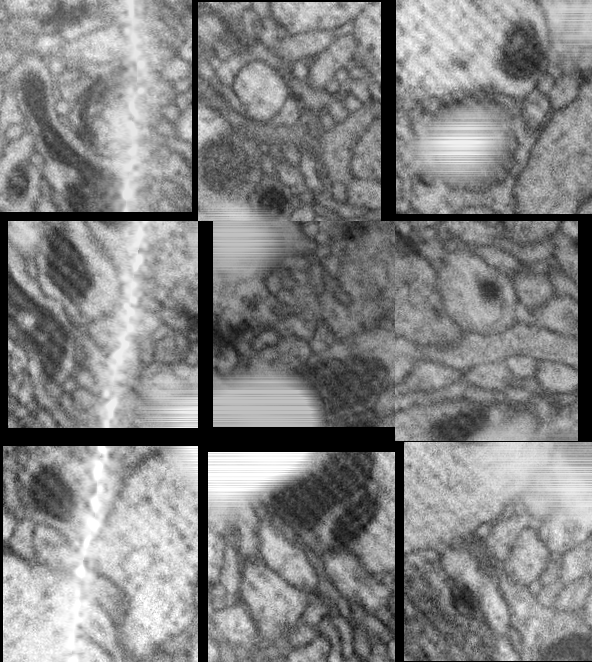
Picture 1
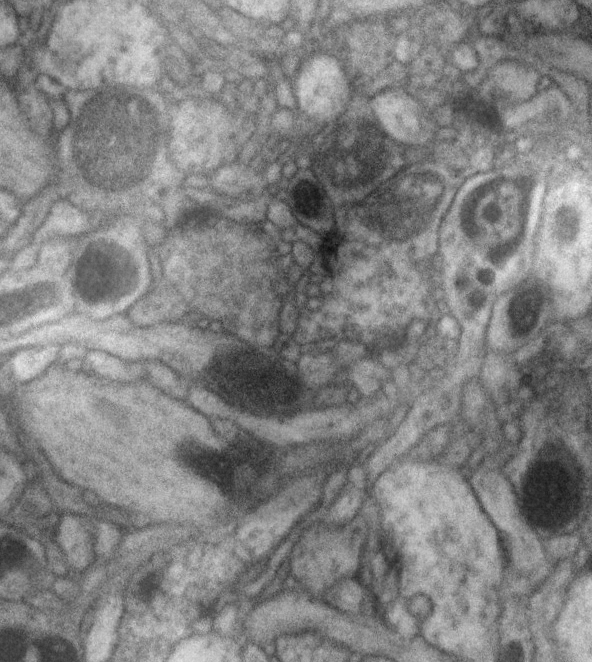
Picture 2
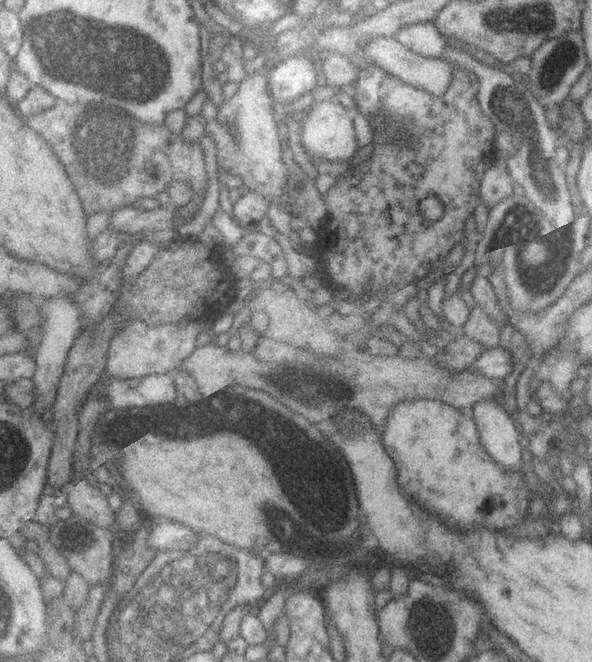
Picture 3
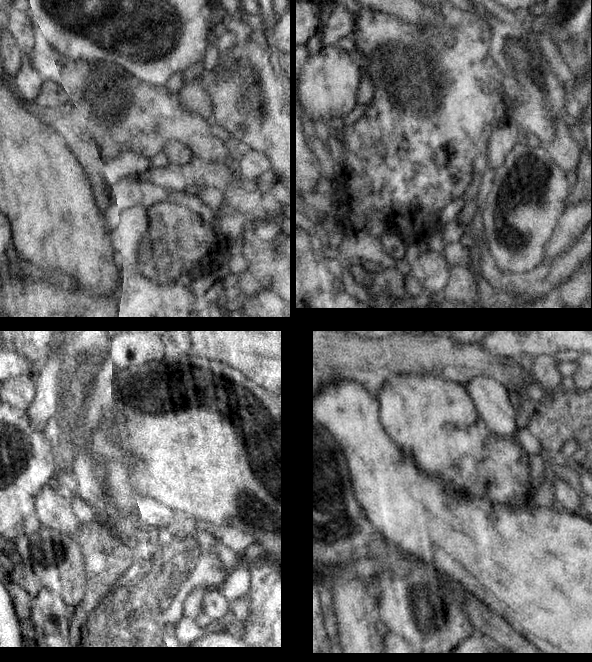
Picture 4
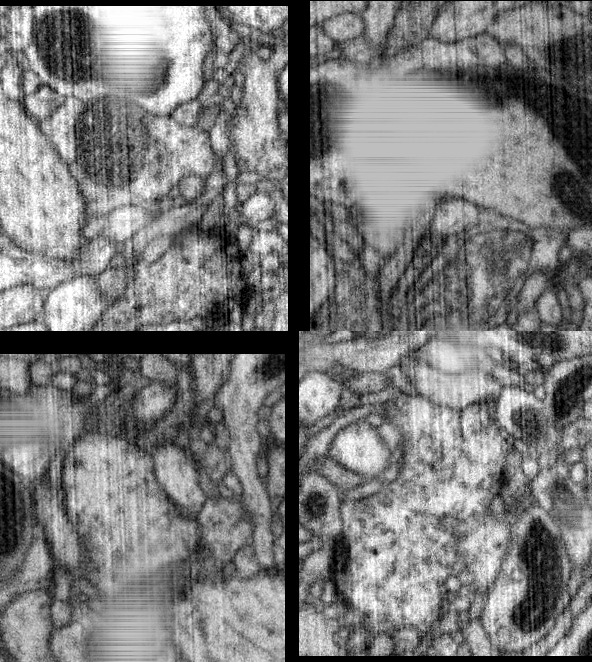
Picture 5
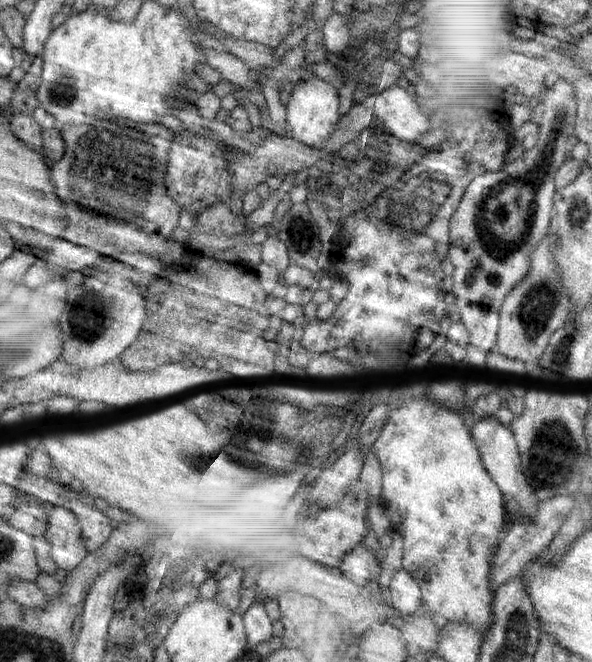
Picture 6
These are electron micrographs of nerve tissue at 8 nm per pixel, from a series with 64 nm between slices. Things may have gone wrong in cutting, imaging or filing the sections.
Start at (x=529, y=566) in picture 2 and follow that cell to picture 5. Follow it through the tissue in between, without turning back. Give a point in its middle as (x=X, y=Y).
(x=174, y=470)

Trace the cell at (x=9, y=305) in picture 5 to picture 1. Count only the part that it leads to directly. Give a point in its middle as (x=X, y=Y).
(x=534, y=291)

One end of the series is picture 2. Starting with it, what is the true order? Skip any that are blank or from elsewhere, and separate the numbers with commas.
2, 6, 1, 5, 3, 4

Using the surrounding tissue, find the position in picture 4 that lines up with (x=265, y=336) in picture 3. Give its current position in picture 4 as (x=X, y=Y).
(x=270, y=293)

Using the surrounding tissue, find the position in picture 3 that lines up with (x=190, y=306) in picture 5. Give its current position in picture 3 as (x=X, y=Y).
(x=182, y=309)

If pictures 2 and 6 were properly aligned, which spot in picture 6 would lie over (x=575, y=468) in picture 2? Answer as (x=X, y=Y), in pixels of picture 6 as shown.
(x=579, y=426)

